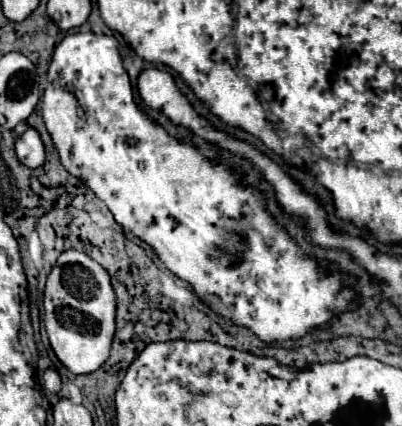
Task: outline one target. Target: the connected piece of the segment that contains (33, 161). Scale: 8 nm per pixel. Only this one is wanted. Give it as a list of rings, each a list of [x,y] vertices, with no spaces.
[[[26,128],[26,132],[16,140],[16,156],[28,168],[44,164],[44,144],[34,128]]]

